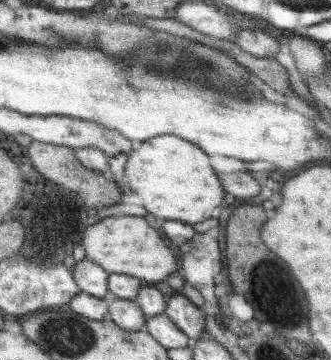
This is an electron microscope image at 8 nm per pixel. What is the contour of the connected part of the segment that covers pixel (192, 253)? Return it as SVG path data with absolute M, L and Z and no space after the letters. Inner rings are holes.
M196 233L190 240L180 245L183 278L196 288L205 301L218 305L219 299L214 294L216 283L214 275L222 269L220 243L211 235Z

